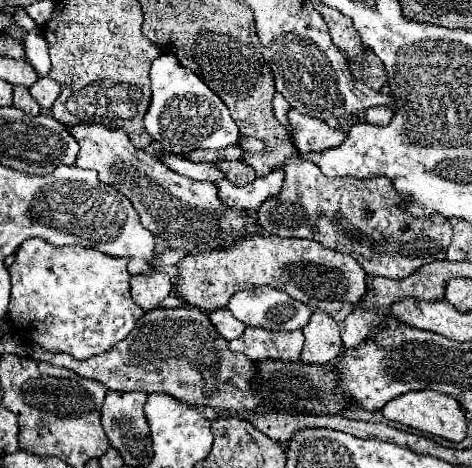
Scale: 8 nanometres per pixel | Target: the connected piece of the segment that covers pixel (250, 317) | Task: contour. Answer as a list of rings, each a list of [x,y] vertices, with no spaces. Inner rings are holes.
[[[249,287],[245,291],[239,291],[231,297],[227,309],[245,325],[253,325],[253,327],[263,327],[269,331],[295,331],[301,329],[307,319],[311,317],[311,309],[295,299],[291,299],[287,293],[277,291],[273,287]]]

